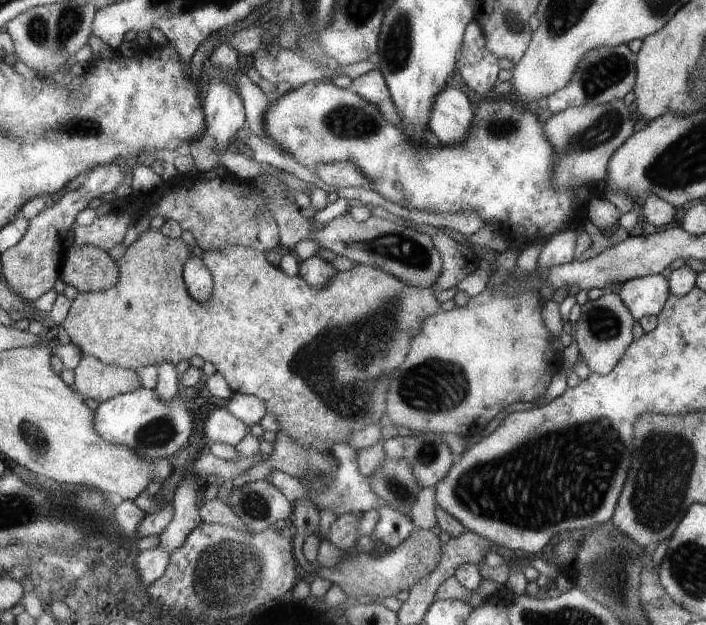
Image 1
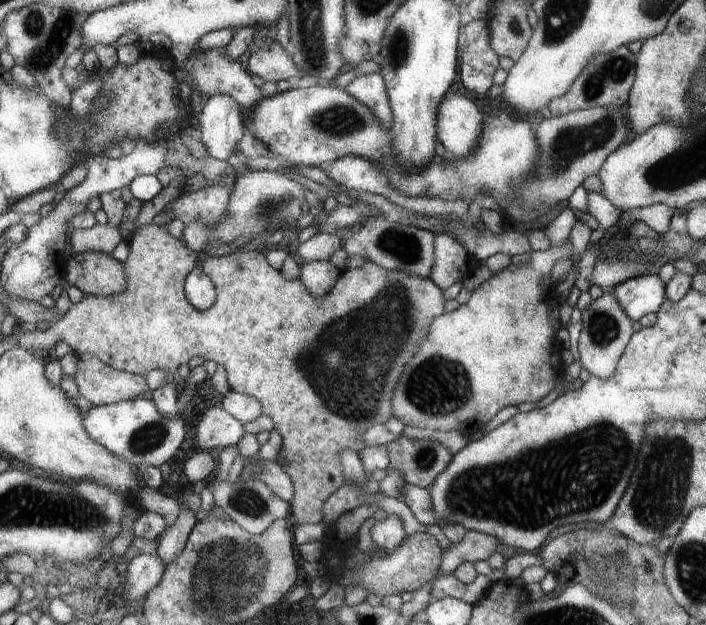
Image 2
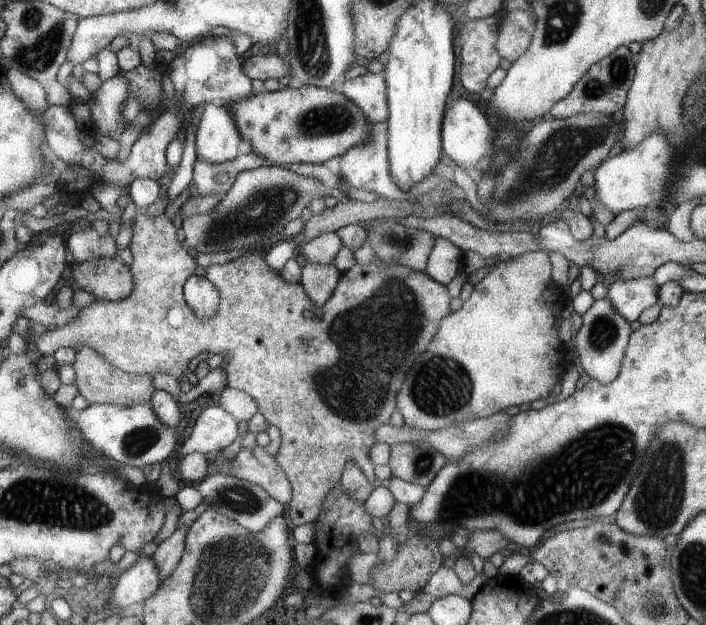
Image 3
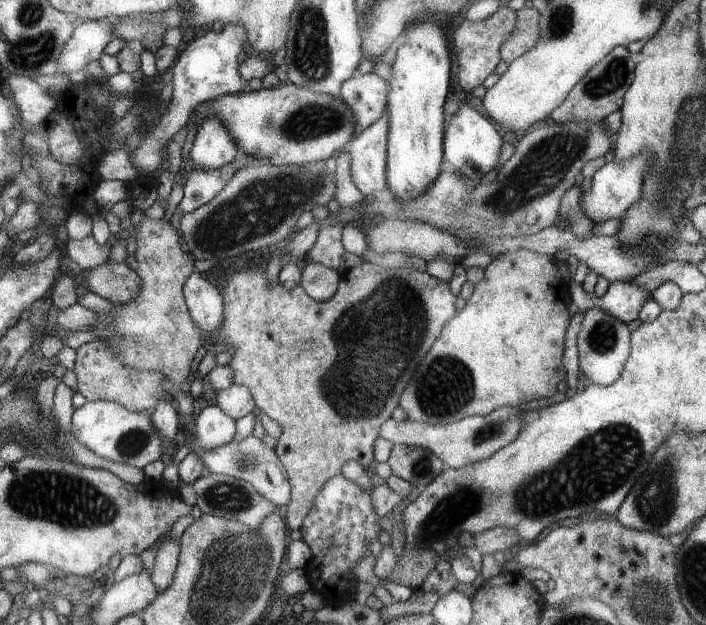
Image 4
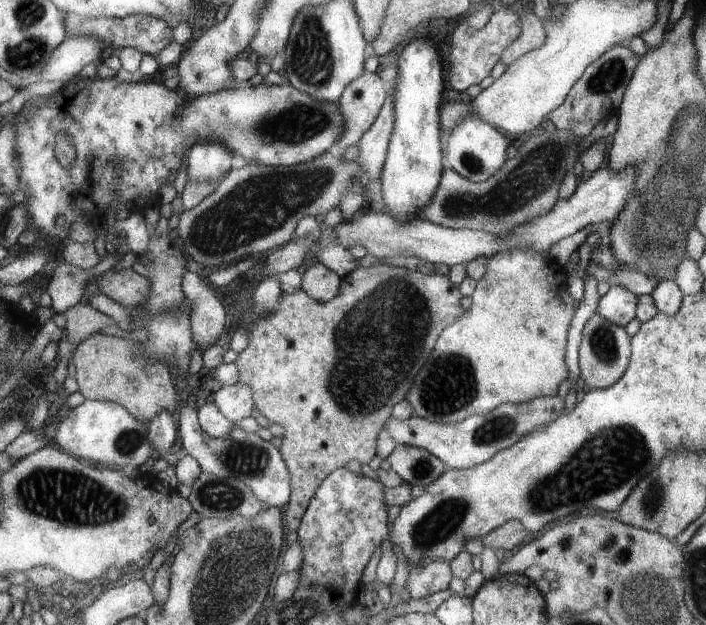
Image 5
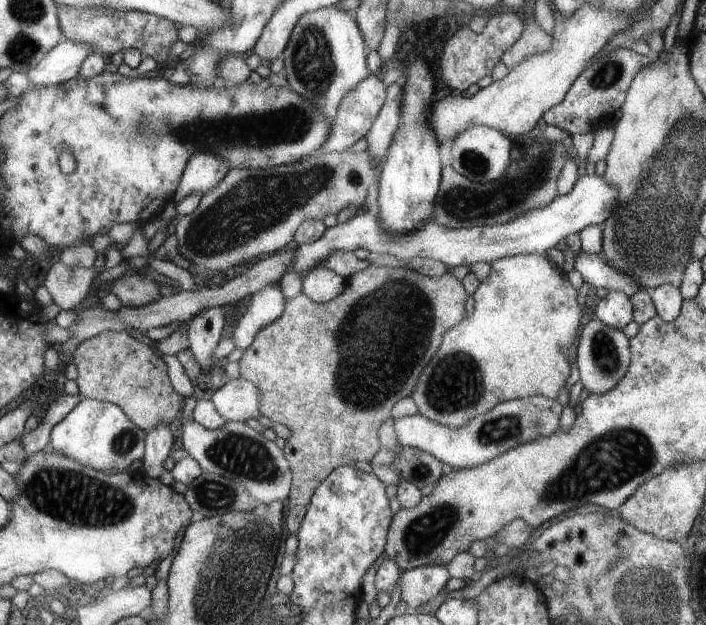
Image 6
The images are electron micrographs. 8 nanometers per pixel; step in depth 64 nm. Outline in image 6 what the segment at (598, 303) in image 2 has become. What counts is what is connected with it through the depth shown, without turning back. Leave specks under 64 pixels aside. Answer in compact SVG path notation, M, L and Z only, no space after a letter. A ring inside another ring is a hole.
M596 318L588 319L579 333L579 344L576 345L577 372L582 388L591 394L605 394L617 386L630 366L630 343L621 330L603 324Z

